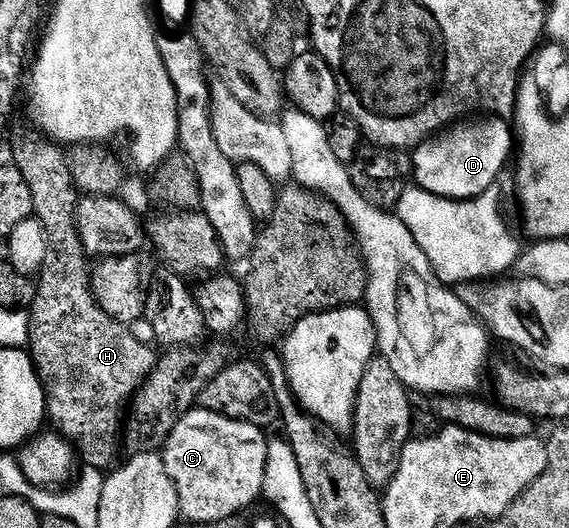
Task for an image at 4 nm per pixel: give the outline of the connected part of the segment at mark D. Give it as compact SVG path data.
M486 117L483 123L460 125L460 139L449 139L446 135L444 155L438 155L438 171L436 167L422 167L422 175L416 180L417 186L442 199L455 201L474 201L482 195L502 175L506 162L511 162L510 150L516 147L516 139L512 127L505 118Z

